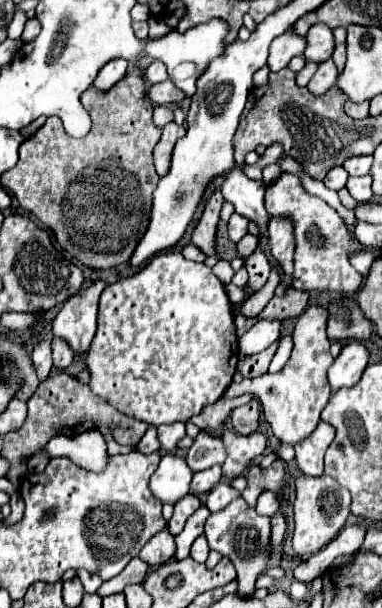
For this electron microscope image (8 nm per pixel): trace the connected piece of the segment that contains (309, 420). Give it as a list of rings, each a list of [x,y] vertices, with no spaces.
[[[309,307],[295,325],[293,331],[293,351],[285,367],[277,373],[267,373],[256,378],[244,378],[241,383],[231,383],[225,391],[225,397],[239,397],[252,394],[261,401],[263,415],[273,429],[273,435],[289,445],[303,441],[311,435],[319,423],[319,415],[331,397],[331,387],[327,381],[327,369],[333,363],[329,353],[331,341],[325,333],[327,325],[327,309],[325,307]]]

